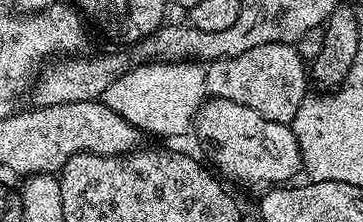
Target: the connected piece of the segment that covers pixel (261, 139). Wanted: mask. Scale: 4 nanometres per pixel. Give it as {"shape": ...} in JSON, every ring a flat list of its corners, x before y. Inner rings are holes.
{"shape":[[208,97,195,113,193,134,199,137,199,142,203,145,204,152,207,153,206,161,216,171,219,169,224,174,224,176,222,175,224,179,236,178,239,182,287,184,294,179,291,177,295,173,300,173,303,164,303,153,299,151,297,136,293,136,288,123,265,120,265,116,261,116,261,112,253,112,253,108,245,108,245,104,237,104,233,100]]}

